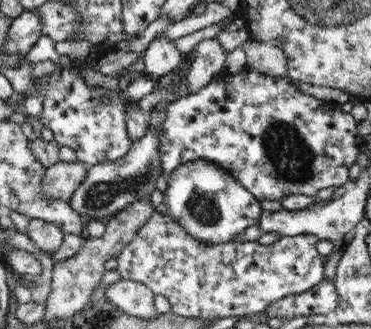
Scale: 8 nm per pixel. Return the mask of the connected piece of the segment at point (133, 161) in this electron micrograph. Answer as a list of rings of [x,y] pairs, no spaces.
[[[157,105],[148,114],[146,132],[131,142],[129,151],[122,159],[89,167],[86,178],[68,200],[71,208],[85,219],[103,220],[124,210],[128,204],[134,204],[136,200],[151,196],[156,190],[158,178],[164,174],[158,153],[158,132],[162,124],[164,124],[164,107]]]

